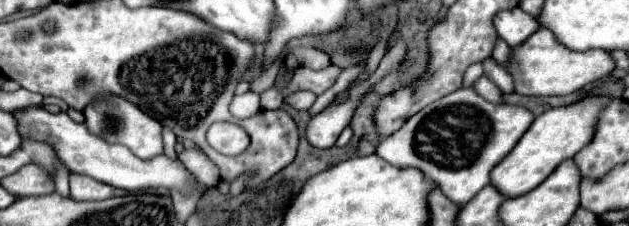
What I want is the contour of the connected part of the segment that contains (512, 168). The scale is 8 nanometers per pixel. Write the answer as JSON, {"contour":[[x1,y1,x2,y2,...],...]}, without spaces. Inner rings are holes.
{"contour":[[585,98,577,104,543,112,521,136,517,146,491,170,491,186,495,186,505,198,517,198,537,188,563,160,573,158,575,152,591,140,595,116,607,102,609,98]]}

